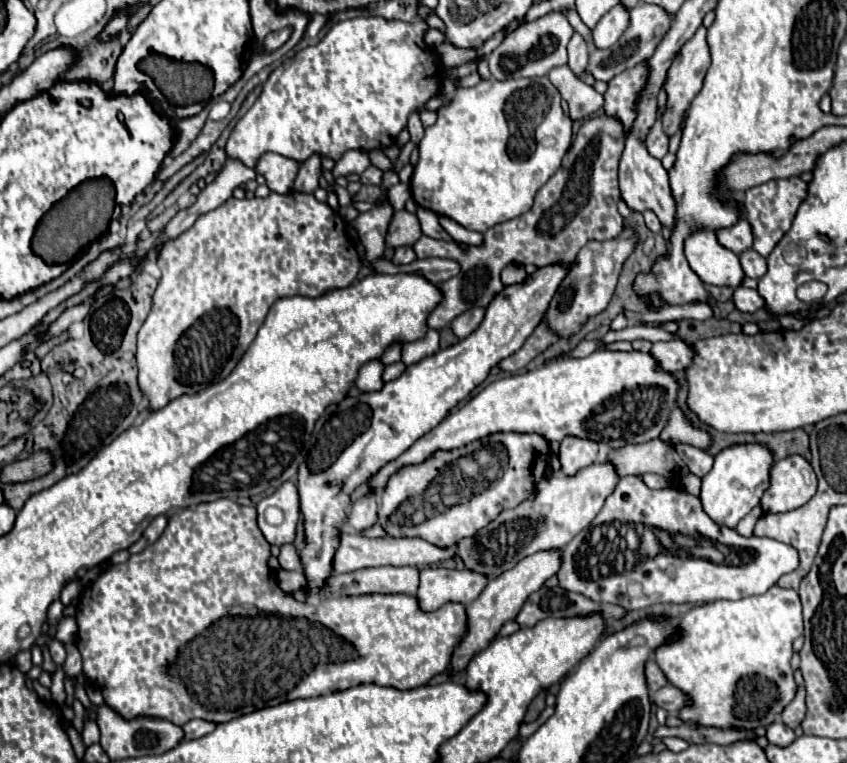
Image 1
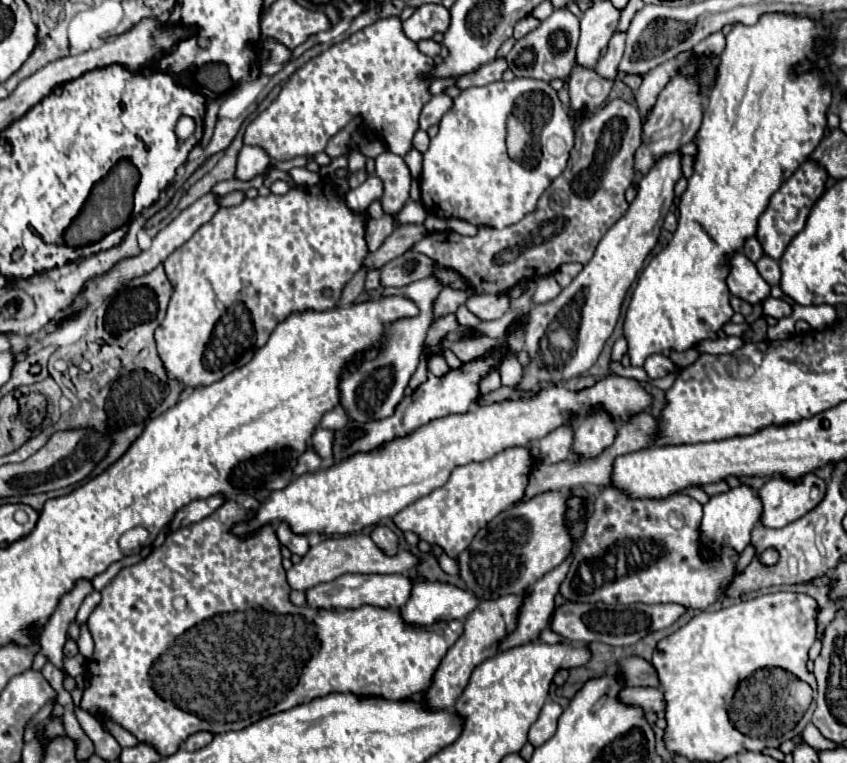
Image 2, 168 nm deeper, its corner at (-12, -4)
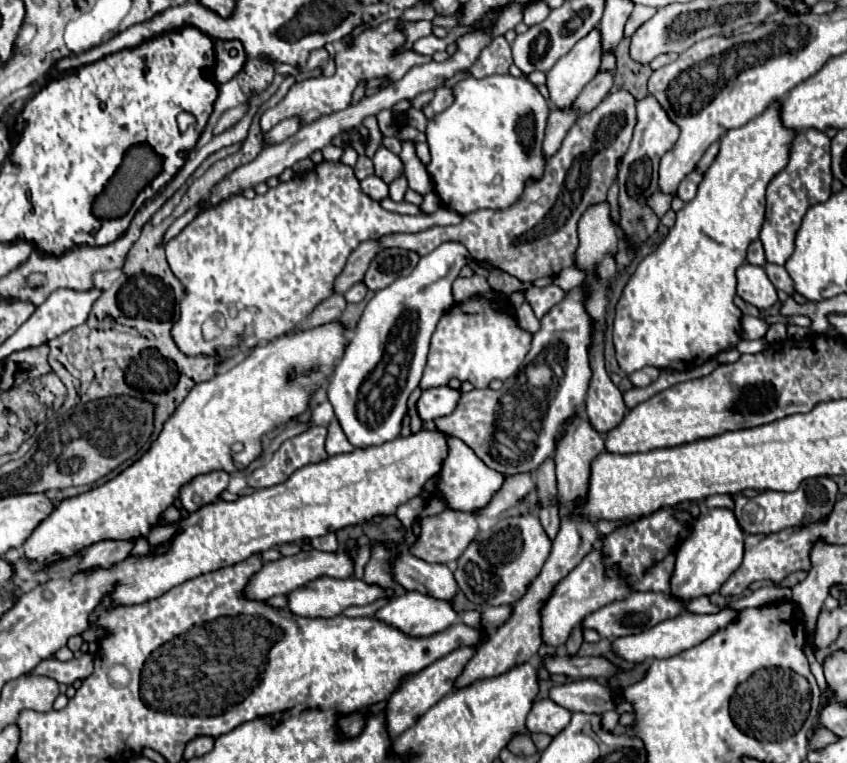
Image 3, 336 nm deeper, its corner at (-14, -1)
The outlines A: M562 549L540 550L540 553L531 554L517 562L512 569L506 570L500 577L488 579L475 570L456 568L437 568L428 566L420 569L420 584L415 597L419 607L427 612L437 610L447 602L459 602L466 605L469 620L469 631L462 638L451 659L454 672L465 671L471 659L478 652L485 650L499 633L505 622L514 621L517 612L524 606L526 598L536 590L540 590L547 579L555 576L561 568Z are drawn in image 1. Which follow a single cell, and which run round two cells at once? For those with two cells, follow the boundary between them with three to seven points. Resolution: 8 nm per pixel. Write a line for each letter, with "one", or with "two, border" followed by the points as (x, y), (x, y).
A: two, border (489, 579), (478, 595), (466, 605)

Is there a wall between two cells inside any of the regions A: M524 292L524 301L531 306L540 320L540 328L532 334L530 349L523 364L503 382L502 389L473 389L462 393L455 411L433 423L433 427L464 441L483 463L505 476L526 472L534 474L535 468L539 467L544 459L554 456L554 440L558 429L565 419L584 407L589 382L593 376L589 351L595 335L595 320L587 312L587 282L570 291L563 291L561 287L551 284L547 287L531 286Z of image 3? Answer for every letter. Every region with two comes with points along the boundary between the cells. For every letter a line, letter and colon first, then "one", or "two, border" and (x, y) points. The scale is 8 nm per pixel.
A: two, border (566, 291), (562, 298), (539, 319)

